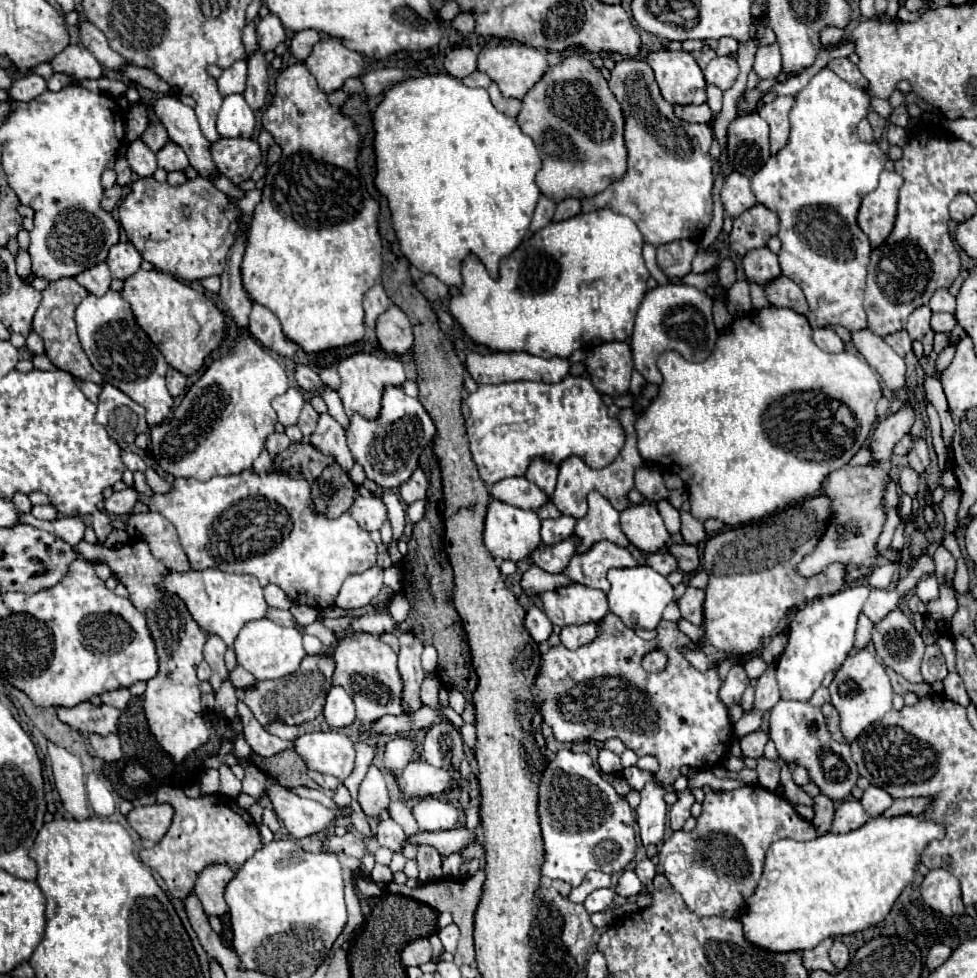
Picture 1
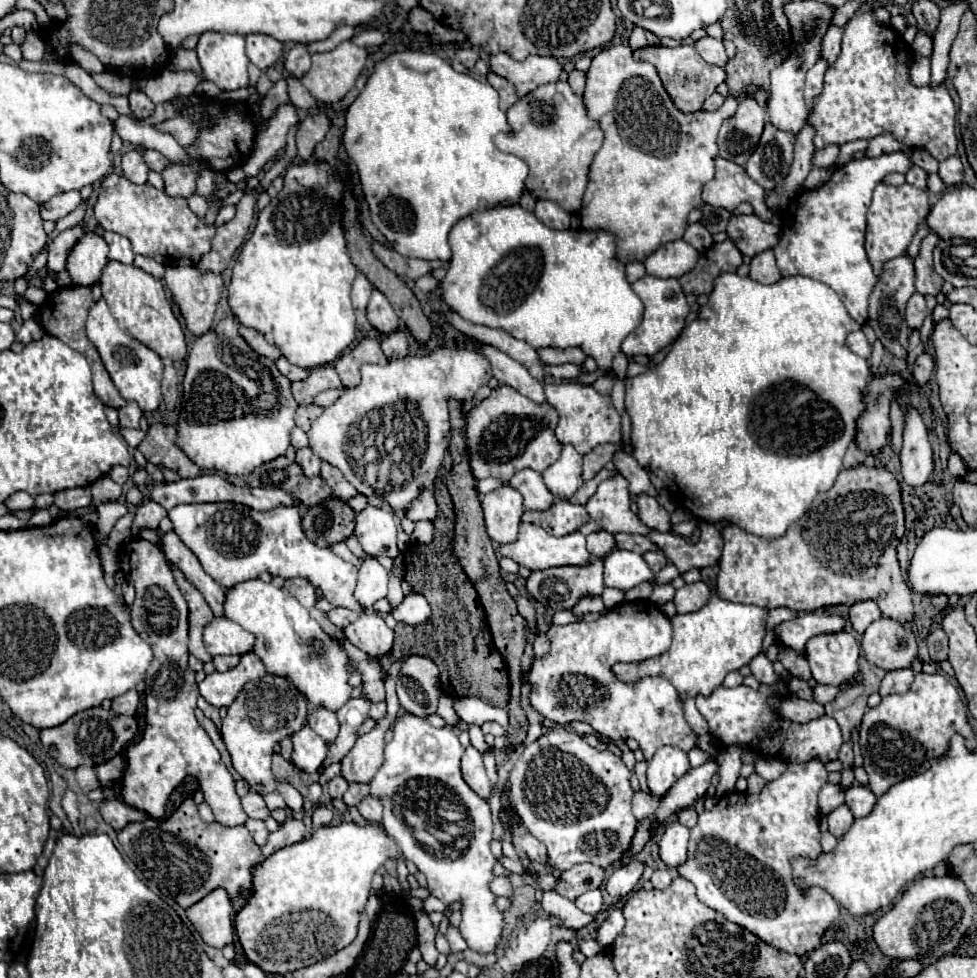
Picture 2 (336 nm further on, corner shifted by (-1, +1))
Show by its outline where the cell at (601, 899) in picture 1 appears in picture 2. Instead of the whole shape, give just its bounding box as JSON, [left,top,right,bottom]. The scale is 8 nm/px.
[576,889,602,915]

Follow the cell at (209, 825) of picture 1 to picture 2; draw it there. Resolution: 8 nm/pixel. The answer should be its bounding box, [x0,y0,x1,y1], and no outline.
[118,799,262,909]

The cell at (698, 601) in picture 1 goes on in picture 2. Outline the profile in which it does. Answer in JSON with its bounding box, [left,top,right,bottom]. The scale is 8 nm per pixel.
[674,581,710,613]

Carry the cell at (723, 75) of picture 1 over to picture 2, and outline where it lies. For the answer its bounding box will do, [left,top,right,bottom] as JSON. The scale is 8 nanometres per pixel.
[694,37,728,67]

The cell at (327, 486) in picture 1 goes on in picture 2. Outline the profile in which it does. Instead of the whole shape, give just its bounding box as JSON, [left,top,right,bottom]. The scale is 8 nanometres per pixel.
[302,497,354,545]

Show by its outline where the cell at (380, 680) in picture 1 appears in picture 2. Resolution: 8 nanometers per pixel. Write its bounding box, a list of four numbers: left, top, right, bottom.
[344,613,394,659]

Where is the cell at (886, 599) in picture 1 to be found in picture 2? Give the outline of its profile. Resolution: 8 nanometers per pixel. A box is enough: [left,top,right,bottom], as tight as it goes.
[850,599,882,633]

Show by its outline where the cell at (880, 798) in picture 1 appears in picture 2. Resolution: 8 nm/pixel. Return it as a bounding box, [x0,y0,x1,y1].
[846,783,876,817]

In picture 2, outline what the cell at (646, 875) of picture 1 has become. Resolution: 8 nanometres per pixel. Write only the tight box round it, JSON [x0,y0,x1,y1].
[650,869,672,889]

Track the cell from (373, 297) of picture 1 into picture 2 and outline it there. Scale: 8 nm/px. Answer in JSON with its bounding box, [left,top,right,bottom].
[352,273,374,311]

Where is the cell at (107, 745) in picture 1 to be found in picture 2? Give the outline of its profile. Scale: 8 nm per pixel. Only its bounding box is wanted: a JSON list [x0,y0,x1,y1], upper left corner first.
[94,755,124,789]

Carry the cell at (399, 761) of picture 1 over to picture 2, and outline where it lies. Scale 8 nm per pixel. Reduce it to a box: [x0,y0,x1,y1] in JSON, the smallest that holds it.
[370,713,502,953]

